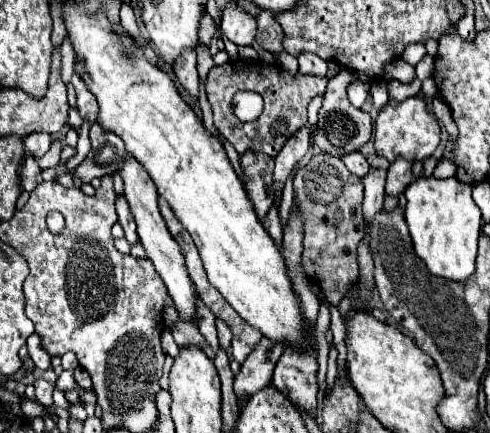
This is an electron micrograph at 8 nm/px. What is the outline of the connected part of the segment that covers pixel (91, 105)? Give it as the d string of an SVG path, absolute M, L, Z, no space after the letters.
M73 75L73 87L75 87L75 93L77 93L77 105L75 109L79 111L79 115L83 119L89 121L89 125L95 123L95 117L97 117L97 101L93 99L93 93L89 93L89 89L85 87L83 79L79 75Z

